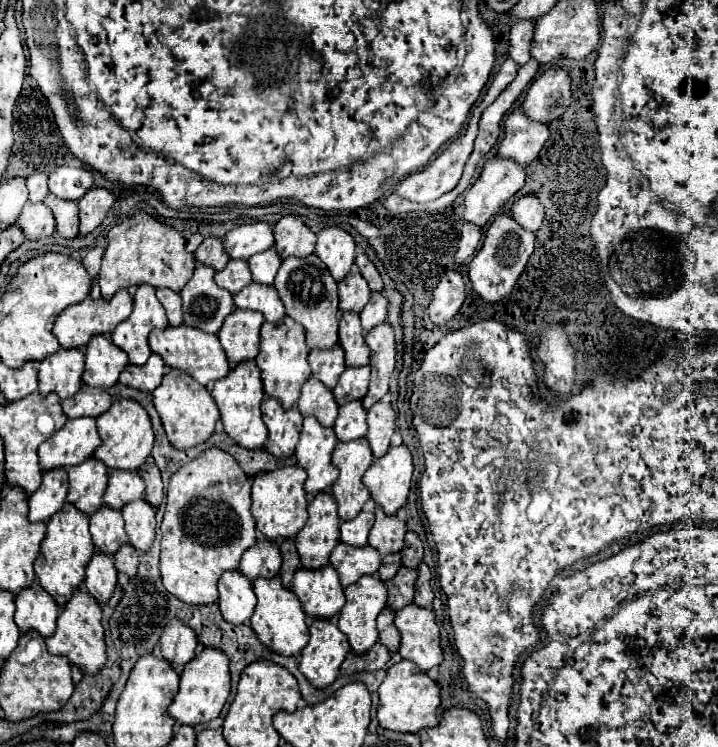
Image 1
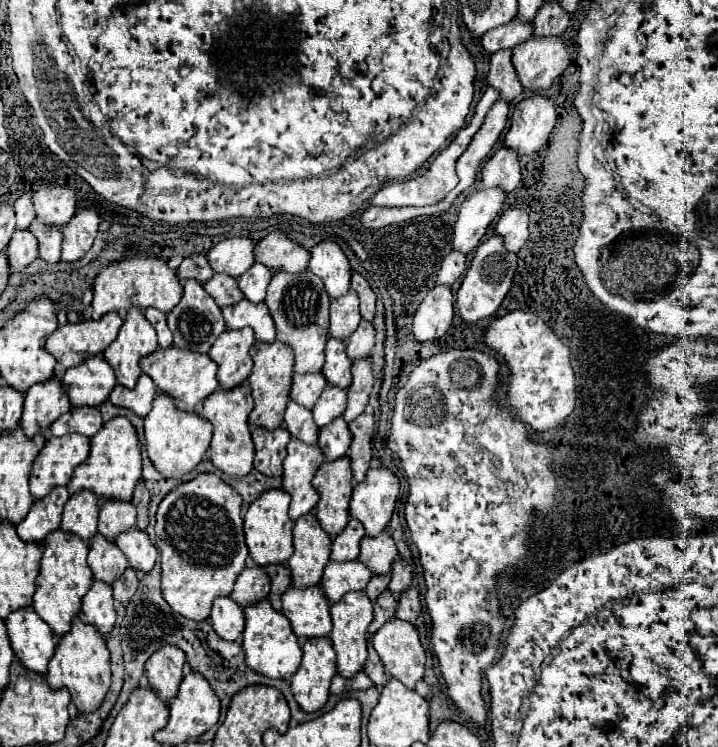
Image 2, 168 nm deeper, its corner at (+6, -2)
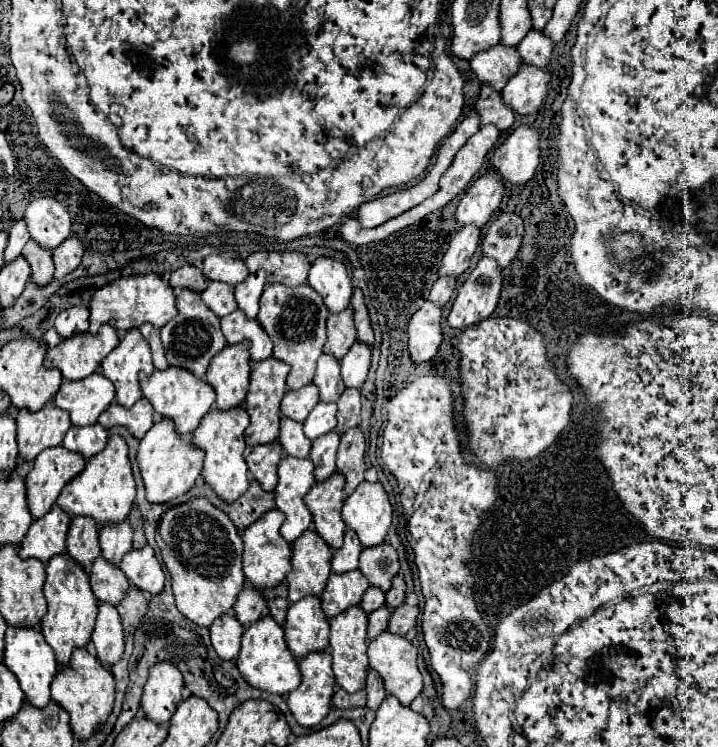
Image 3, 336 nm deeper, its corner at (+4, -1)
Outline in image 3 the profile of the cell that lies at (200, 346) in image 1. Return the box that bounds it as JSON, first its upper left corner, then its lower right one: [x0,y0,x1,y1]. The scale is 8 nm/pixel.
[140,367,216,433]

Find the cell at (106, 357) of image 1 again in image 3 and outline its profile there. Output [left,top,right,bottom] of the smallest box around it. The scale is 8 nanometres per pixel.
[54,373,114,425]

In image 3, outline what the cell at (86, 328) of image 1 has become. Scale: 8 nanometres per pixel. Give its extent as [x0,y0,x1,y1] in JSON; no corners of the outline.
[44,325,118,379]

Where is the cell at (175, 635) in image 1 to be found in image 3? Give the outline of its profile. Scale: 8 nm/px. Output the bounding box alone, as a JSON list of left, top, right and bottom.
[142,661,184,725]

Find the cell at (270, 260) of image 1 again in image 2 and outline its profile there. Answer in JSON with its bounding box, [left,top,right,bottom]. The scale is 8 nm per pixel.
[238,262,272,304]

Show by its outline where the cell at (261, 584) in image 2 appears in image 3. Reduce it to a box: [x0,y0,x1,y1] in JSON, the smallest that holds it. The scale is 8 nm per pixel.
[234,587,268,627]

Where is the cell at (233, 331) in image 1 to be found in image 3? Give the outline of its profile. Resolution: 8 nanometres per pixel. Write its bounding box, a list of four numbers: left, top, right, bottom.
[206,345,248,409]

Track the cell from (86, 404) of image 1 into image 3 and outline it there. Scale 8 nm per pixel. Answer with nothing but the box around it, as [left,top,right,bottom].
[64,423,108,459]

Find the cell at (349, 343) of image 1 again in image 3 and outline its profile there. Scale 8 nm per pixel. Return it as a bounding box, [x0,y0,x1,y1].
[314,353,346,401]

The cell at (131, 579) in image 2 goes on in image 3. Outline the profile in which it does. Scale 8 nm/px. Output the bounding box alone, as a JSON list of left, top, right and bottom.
[116,589,146,629]

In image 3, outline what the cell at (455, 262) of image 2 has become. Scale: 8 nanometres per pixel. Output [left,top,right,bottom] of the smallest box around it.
[430,277,456,305]

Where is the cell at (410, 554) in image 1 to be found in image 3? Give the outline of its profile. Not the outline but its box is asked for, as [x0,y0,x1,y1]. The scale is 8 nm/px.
[386,575,406,609]

